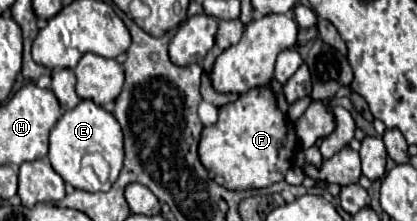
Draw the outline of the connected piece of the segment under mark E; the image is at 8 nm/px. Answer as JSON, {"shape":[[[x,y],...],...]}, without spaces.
{"shape":[[[81,100],[79,106],[75,106],[73,110],[67,110],[59,122],[55,124],[55,128],[51,130],[51,140],[49,140],[49,160],[51,166],[55,168],[55,172],[69,182],[73,188],[81,188],[87,192],[99,192],[101,190],[101,182],[97,176],[81,176],[81,158],[89,152],[99,152],[105,156],[105,160],[111,166],[111,174],[107,178],[105,186],[111,186],[121,168],[123,168],[123,132],[119,122],[115,122],[115,116],[111,112],[107,112],[105,108],[97,106],[91,100]]]}

